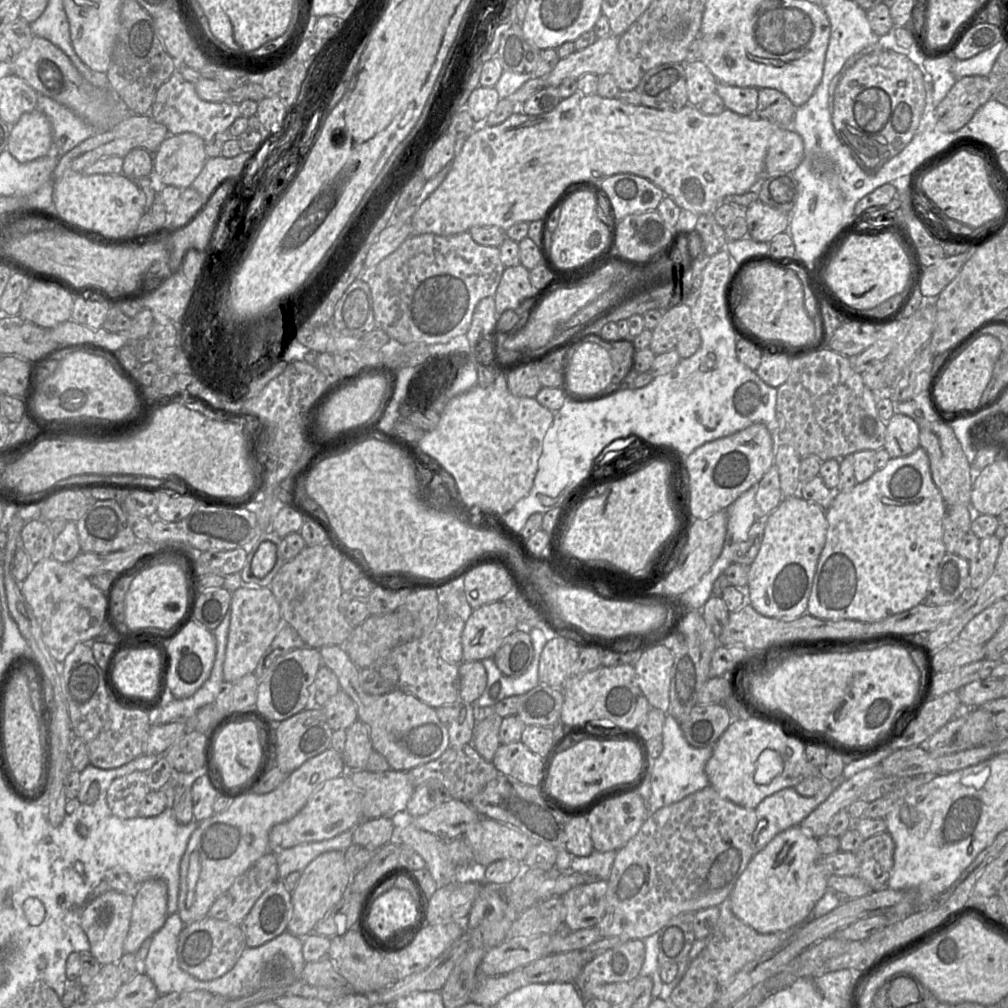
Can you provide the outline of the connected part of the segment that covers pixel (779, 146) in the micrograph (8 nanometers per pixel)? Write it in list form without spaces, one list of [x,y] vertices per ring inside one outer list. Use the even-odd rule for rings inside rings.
[[[776,128],[769,138],[765,174],[794,171],[801,163],[803,154],[803,139],[798,133],[785,128]]]

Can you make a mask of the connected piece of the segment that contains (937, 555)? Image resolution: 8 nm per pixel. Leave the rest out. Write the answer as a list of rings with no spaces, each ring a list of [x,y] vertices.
[[[918,447],[908,456],[890,458],[883,468],[876,470],[868,480],[857,483],[850,491],[836,491],[832,504],[825,511],[826,520],[828,521],[828,530],[825,546],[818,560],[810,597],[808,599],[808,614],[816,618],[829,620],[849,619],[872,623],[907,611],[925,601],[931,577],[947,551],[943,541],[943,523],[946,514],[946,503],[940,490],[933,482],[929,458],[922,447]]]

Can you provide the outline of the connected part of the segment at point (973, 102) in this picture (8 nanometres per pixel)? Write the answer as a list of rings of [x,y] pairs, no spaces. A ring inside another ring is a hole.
[[[972,75],[957,79],[933,111],[937,129],[942,132],[960,130],[991,98],[992,85],[987,76]]]

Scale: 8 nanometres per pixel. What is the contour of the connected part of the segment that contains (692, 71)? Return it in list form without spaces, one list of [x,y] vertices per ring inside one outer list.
[[[701,60],[685,63],[684,68],[689,105],[698,106],[716,93],[718,81]]]

